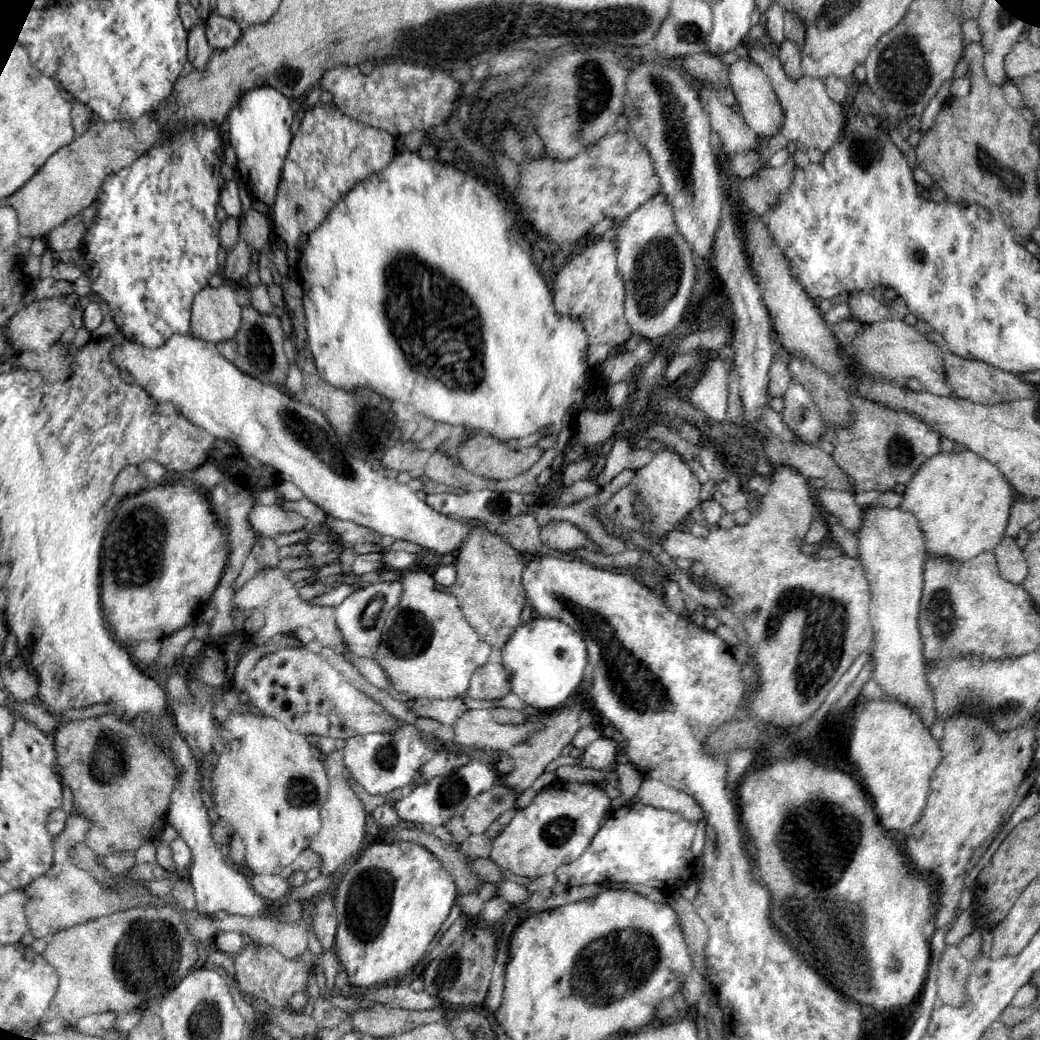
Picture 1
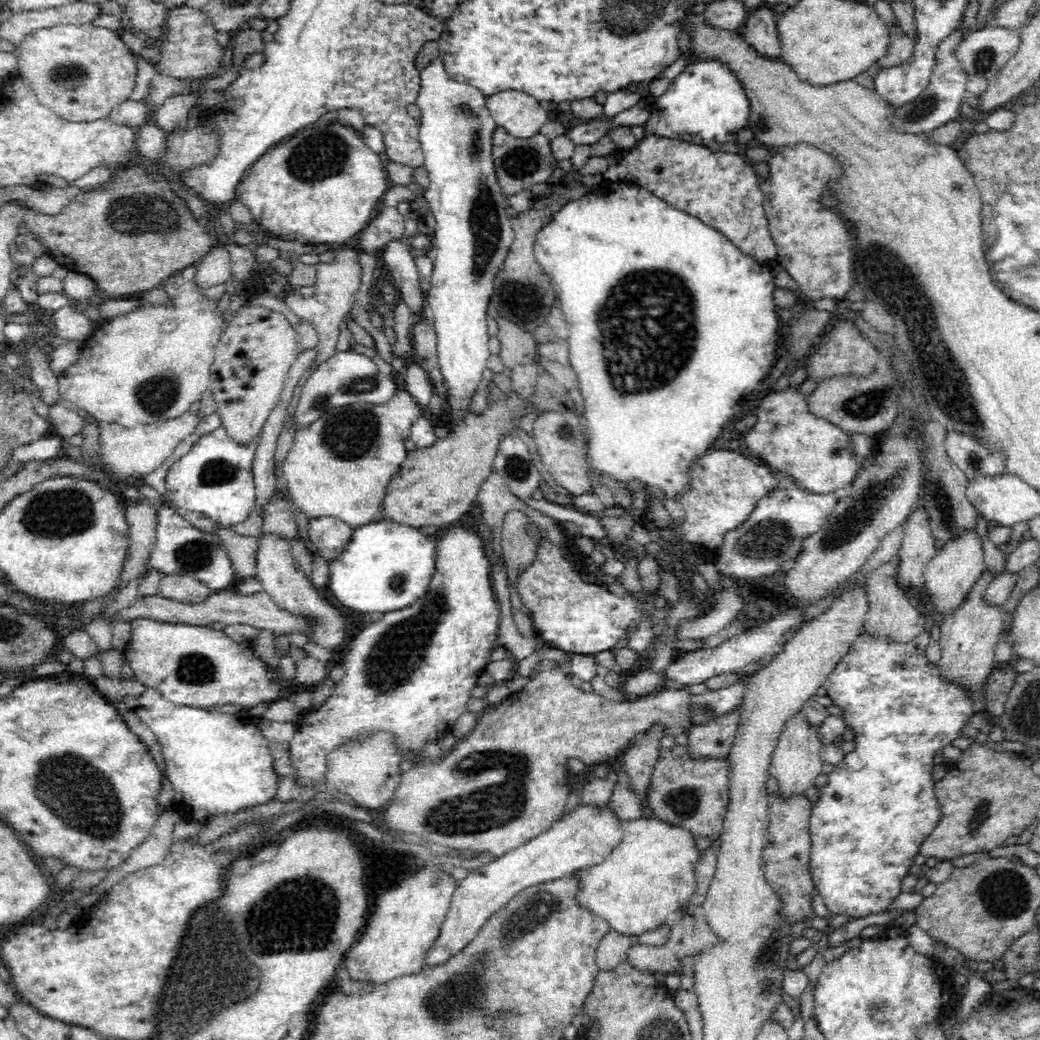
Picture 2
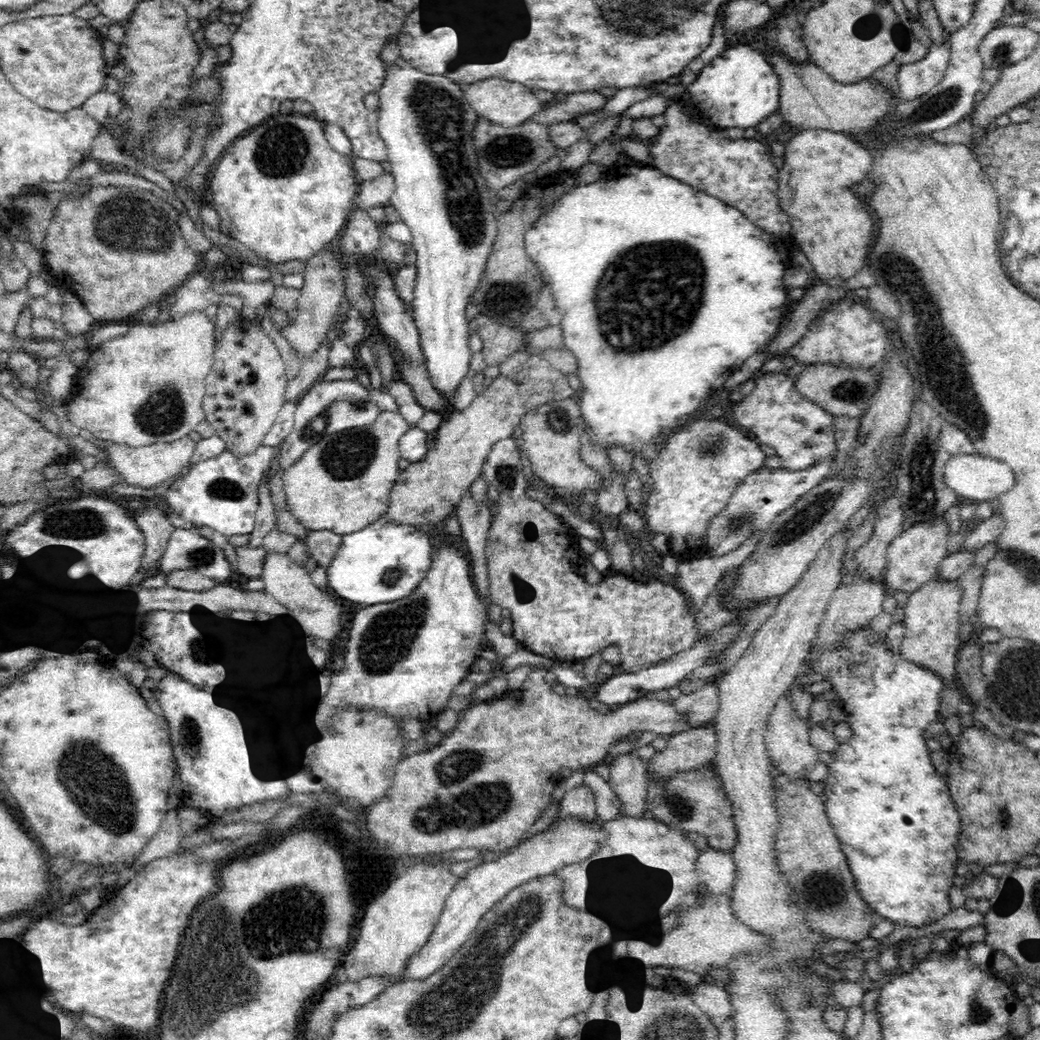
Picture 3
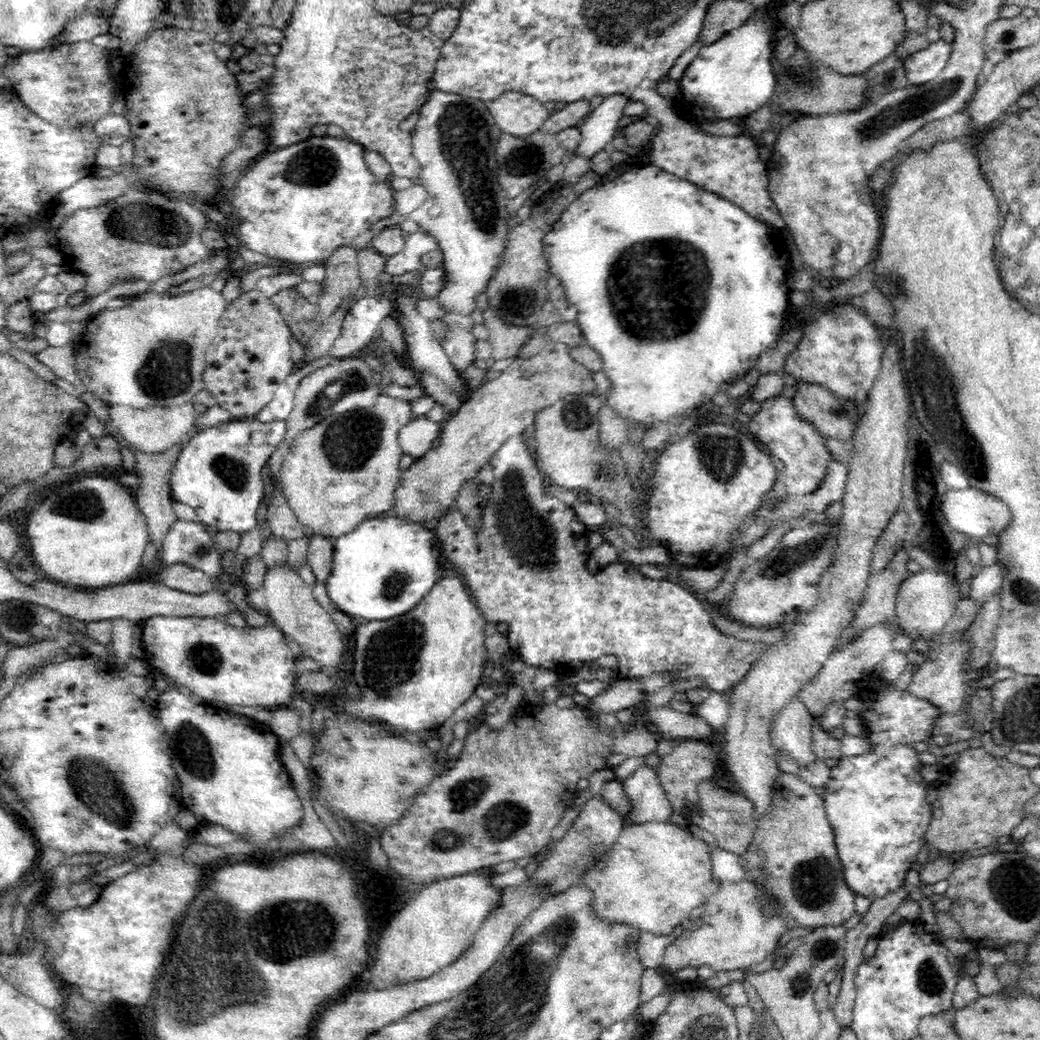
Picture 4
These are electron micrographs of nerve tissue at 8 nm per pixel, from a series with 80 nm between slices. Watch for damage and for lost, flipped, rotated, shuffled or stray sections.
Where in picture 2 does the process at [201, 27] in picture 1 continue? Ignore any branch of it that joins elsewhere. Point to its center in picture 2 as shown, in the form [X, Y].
[727, 14]

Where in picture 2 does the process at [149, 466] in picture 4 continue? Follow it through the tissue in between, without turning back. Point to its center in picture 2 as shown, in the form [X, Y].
[141, 518]

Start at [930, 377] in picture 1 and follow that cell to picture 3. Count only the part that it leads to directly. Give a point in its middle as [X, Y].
[792, 751]

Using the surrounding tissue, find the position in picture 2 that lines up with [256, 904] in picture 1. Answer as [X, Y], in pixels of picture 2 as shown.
[26, 389]

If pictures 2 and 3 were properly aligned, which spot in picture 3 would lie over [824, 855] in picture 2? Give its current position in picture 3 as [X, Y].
[857, 862]

